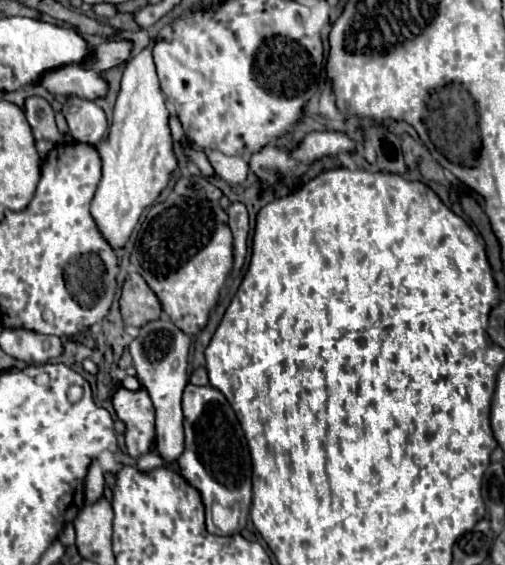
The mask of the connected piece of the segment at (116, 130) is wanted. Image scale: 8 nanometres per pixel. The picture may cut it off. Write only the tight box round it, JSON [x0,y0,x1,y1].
[90,40,178,250]

